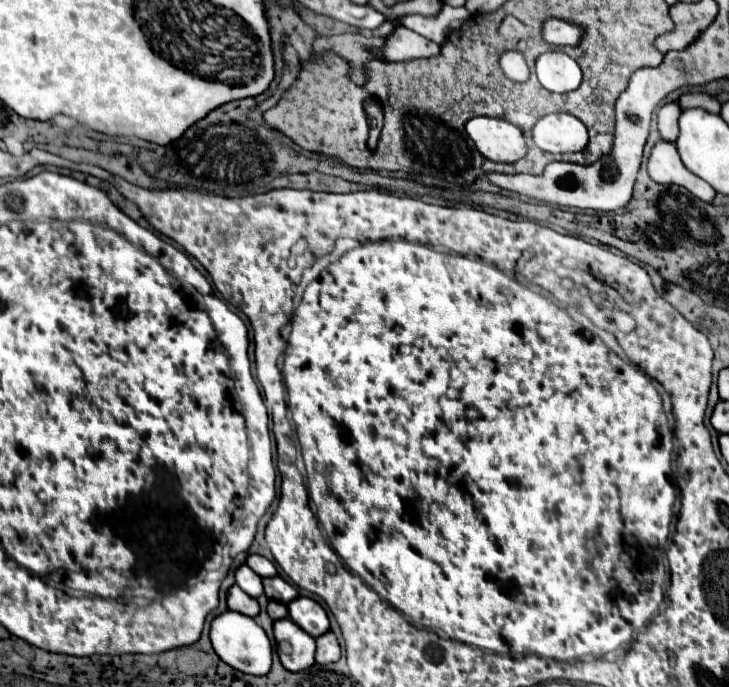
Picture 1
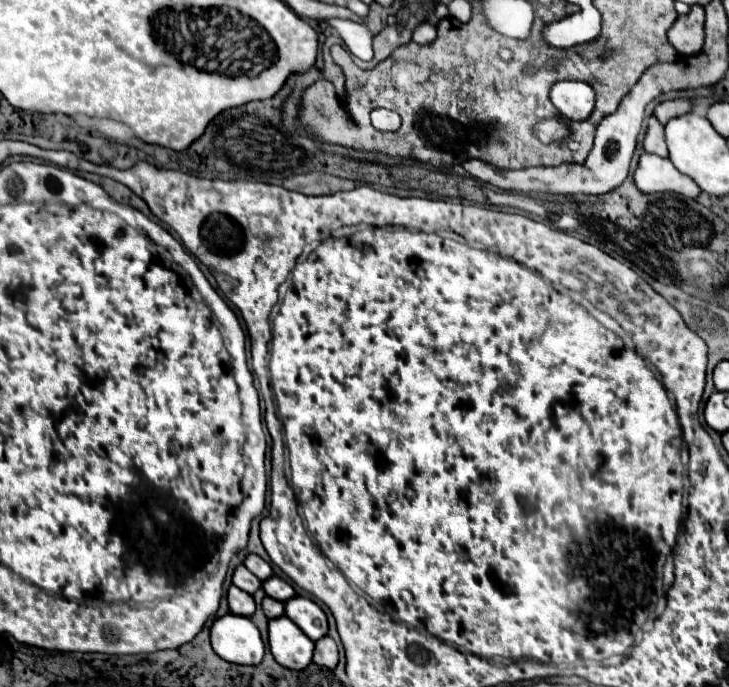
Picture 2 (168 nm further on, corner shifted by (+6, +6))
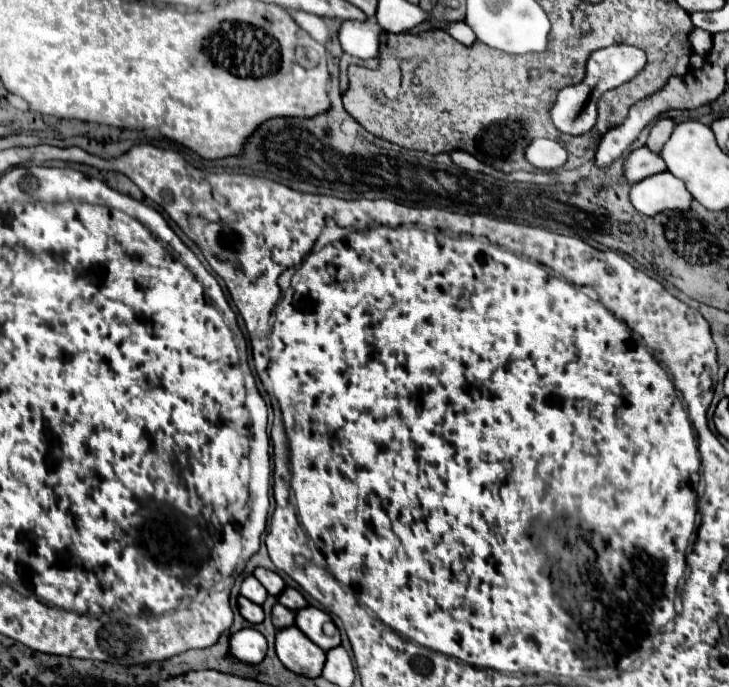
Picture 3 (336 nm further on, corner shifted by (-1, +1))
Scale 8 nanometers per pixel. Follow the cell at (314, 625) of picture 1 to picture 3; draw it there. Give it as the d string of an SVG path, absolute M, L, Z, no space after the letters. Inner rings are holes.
M304 607L296 611L296 627L308 635L318 647L330 651L332 647L340 645L340 632L330 619L330 615L316 607Z

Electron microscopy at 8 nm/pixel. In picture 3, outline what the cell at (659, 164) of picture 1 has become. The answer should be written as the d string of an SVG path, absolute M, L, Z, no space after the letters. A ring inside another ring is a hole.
M664 171L652 175L630 189L630 203L648 217L654 217L662 211L688 211L692 195L686 191L684 183L672 173Z

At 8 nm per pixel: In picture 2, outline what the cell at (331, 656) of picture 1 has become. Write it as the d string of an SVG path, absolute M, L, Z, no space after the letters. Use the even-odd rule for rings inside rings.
M323 636L321 640L315 642L315 654L313 654L313 662L319 666L327 666L327 668L335 668L339 662L339 654L337 654L337 644L331 636Z

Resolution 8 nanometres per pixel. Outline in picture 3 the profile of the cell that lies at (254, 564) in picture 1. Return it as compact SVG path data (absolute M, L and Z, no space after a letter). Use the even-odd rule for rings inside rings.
M258 567L256 571L254 571L254 575L256 575L256 579L264 585L264 589L268 591L268 595L272 595L272 597L278 597L282 591L284 591L284 579L278 575L278 573L274 573L274 571L268 571L268 569L264 569L264 567Z

